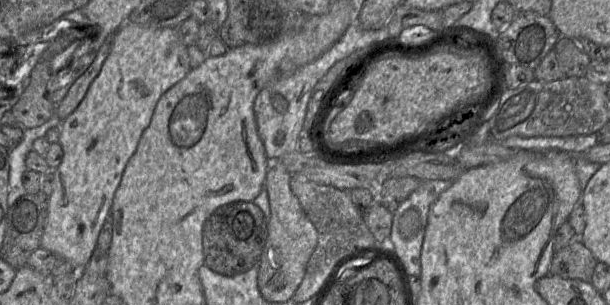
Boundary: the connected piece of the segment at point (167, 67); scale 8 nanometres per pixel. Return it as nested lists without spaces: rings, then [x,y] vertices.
[[[126,21],[112,36],[111,36],[111,49],[109,55],[104,61],[98,76],[89,86],[83,100],[78,107],[61,122],[61,132],[59,136],[59,144],[63,149],[63,158],[60,165],[53,169],[54,174],[54,189],[48,196],[48,212],[44,227],[44,232],[41,239],[41,248],[44,248],[55,255],[61,260],[66,260],[71,263],[78,272],[80,272],[86,264],[90,261],[96,247],[97,239],[101,228],[105,221],[109,218],[109,212],[113,202],[115,192],[120,184],[124,169],[129,159],[135,153],[139,139],[144,130],[149,126],[155,107],[160,97],[169,90],[173,85],[182,80],[191,70],[190,57],[187,46],[181,41],[178,35],[177,28],[163,27],[163,28],[150,28],[139,25],[137,23]]]

